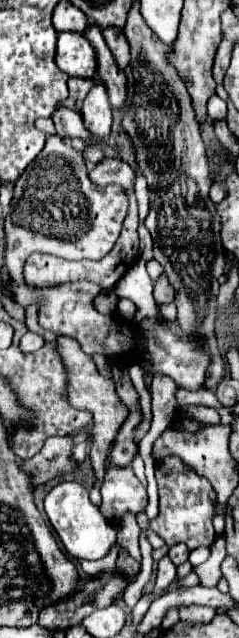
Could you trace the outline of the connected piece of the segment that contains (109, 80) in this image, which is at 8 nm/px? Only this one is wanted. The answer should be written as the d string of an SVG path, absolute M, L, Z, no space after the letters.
M89 24L89 28L85 30L85 38L91 42L97 54L97 76L101 84L107 88L109 102L113 108L119 110L121 104L125 102L125 74L117 68L113 54L109 52L101 36L101 28L97 28L97 24Z

